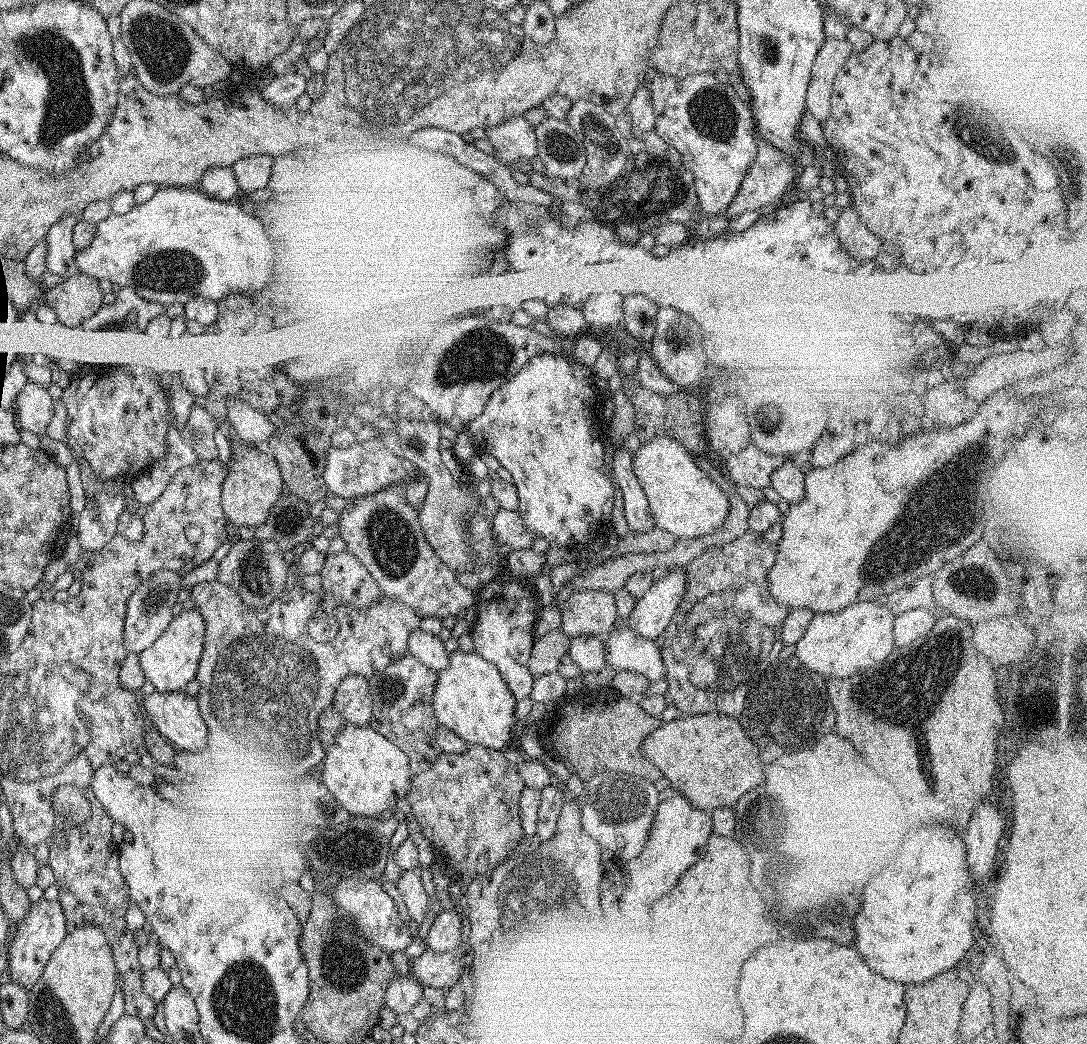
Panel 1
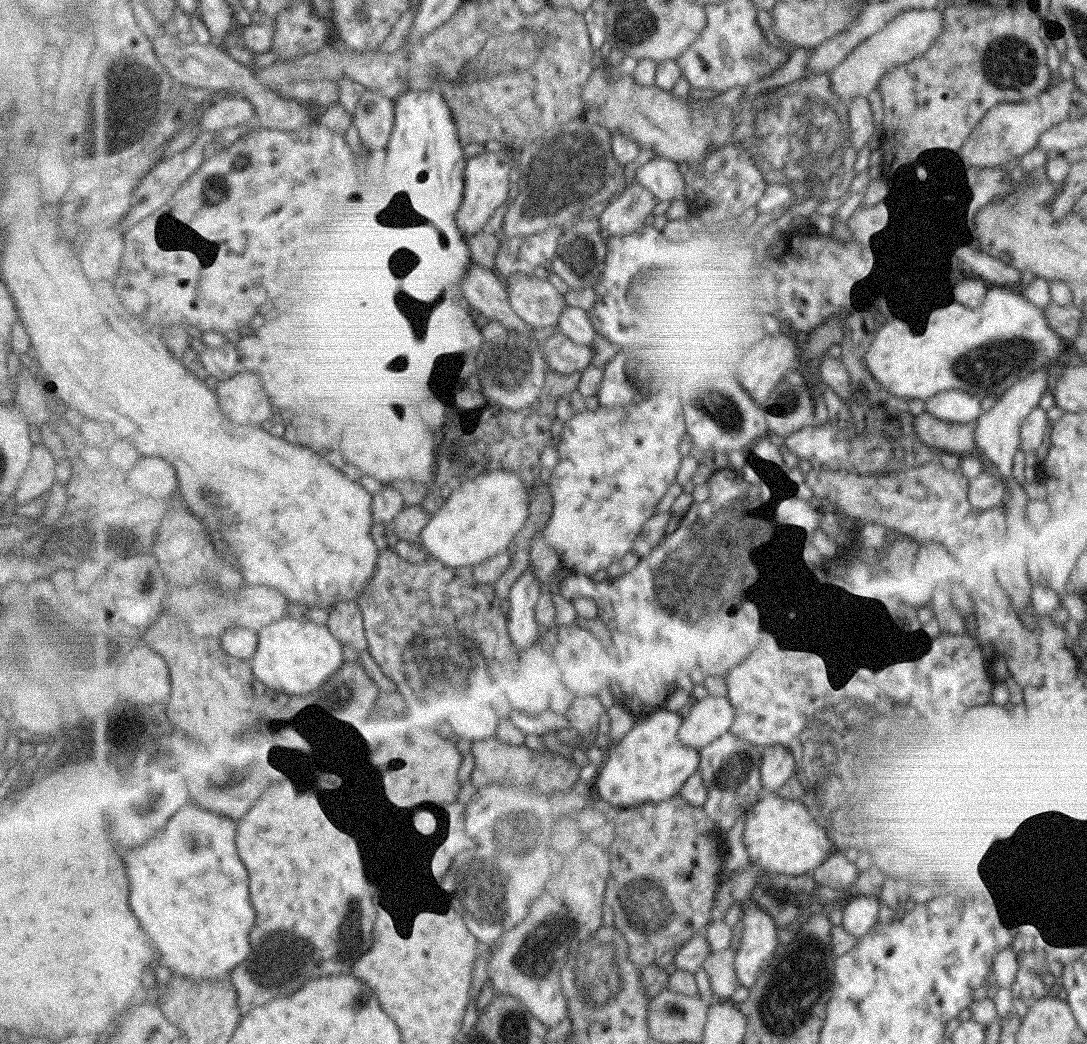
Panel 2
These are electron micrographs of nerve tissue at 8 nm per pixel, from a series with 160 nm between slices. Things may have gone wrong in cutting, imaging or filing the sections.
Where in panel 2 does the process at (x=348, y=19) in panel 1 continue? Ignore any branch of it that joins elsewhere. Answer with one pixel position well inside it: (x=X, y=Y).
(x=861, y=124)

